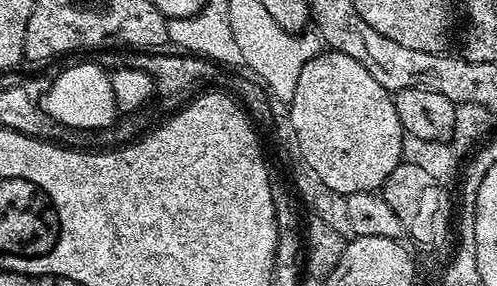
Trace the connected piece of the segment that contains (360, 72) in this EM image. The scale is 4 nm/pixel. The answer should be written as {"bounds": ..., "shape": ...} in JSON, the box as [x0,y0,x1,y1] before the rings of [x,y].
{"bounds":[289,49,406,197],"shape":[[[331,49],[306,61],[298,77],[298,86],[294,89],[294,101],[289,109],[290,121],[293,122],[294,147],[300,150],[302,163],[314,169],[322,182],[330,185],[334,193],[342,193],[345,197],[363,191],[376,191],[383,188],[386,177],[394,173],[394,169],[402,161],[400,155],[404,151],[406,132],[398,121],[396,100],[354,57],[346,57],[346,53],[338,53]]]}

